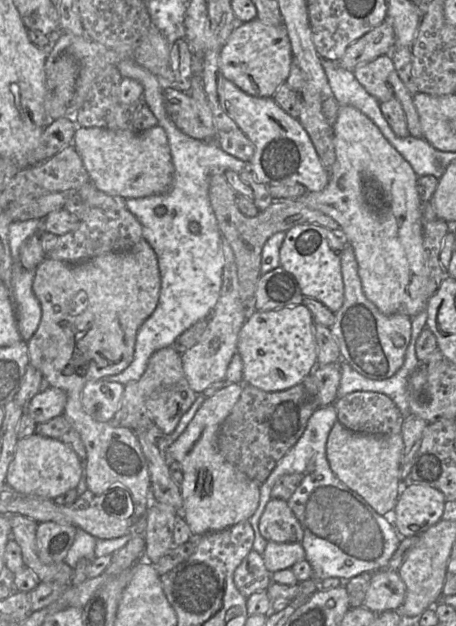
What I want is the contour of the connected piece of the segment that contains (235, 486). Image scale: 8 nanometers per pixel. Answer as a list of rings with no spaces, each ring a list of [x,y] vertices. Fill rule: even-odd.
[[[231,383],[205,399],[183,433],[165,451],[167,462],[173,459],[182,467],[182,518],[188,524],[192,536],[220,531],[247,521],[258,508],[260,484],[227,462],[217,442],[220,426],[238,402],[243,385]]]

